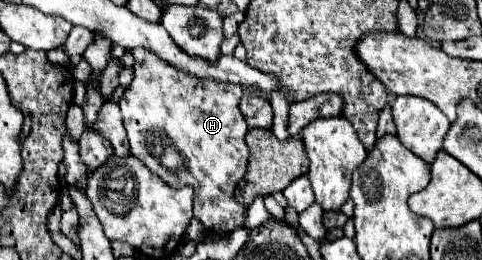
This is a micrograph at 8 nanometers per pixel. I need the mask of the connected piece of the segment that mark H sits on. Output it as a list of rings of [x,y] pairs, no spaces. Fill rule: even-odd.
[[[144,47],[130,49],[130,53],[134,57],[134,79],[126,87],[124,97],[118,103],[122,109],[122,121],[128,133],[130,153],[138,157],[146,167],[150,167],[168,185],[176,189],[184,185],[194,187],[196,191],[194,217],[200,219],[208,231],[216,235],[226,235],[226,233],[232,233],[234,229],[240,229],[246,217],[246,207],[236,205],[234,189],[236,189],[236,183],[246,173],[246,165],[248,165],[248,145],[244,143],[248,125],[238,109],[242,87],[236,83],[200,79],[192,73],[186,73],[162,61],[156,53]]]

